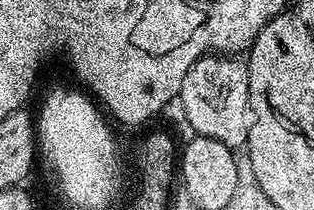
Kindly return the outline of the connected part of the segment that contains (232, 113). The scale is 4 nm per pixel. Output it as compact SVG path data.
M234 55L202 57L184 75L180 102L182 113L193 132L208 139L220 139L230 149L243 148L250 130L250 100L248 99L248 67L246 61Z

